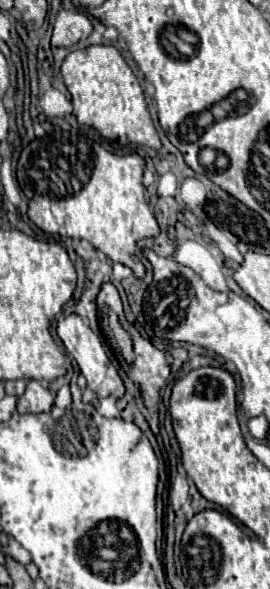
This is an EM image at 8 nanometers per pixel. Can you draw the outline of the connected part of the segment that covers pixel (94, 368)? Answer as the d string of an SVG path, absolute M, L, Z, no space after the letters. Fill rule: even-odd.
M70 313L66 317L62 317L58 321L58 337L64 341L66 345L66 351L76 359L82 375L86 377L88 381L88 387L98 395L98 397L108 397L112 391L114 391L114 397L122 397L124 395L124 383L116 371L116 367L112 365L112 361L108 359L106 351L104 351L104 345L102 345L102 339L82 321L80 315L76 313Z

